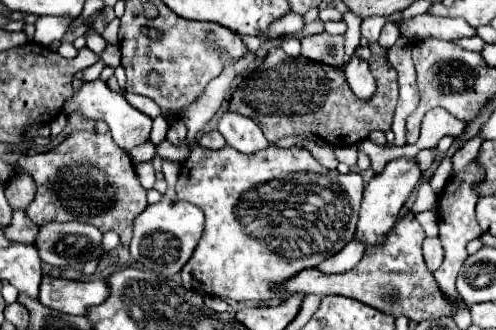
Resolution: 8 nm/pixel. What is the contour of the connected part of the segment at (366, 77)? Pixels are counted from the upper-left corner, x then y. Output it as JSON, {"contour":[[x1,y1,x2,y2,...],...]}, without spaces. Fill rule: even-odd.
{"contour":[[353,56,343,68,345,68,345,78,347,78,351,90,361,100,369,100,375,92,375,76,369,70,369,62]]}

